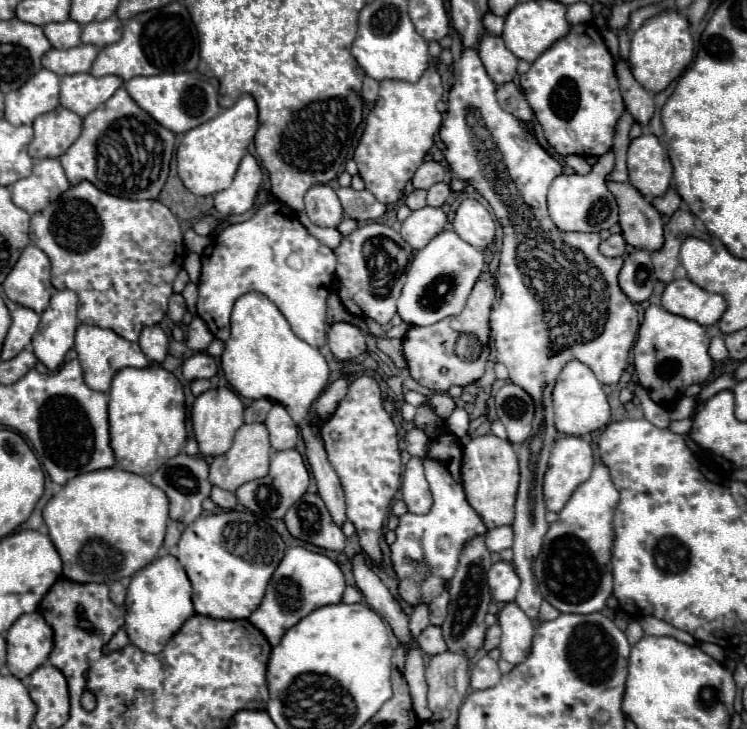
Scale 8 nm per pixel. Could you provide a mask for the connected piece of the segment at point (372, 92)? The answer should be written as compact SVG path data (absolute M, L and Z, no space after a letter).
M365 78L363 80L363 88L361 88L361 98L371 104L377 100L377 92L379 92L379 82L373 78Z

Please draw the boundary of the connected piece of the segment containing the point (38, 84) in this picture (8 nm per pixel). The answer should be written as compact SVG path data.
M39 70L23 88L5 94L5 120L11 124L31 124L37 116L59 106L59 76Z

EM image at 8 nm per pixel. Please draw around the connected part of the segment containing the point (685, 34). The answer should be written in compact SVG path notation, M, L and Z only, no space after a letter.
M669 10L647 20L631 38L631 56L629 68L635 80L649 92L657 94L665 90L693 60L693 38L689 32L689 22L683 14Z

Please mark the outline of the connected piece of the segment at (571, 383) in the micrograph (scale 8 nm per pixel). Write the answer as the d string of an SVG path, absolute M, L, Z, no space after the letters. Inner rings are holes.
M579 360L567 362L567 366L561 370L557 384L553 388L553 406L555 406L557 430L561 434L571 434L571 436L583 436L593 430L599 430L609 422L611 416L603 384L595 378L591 368Z

